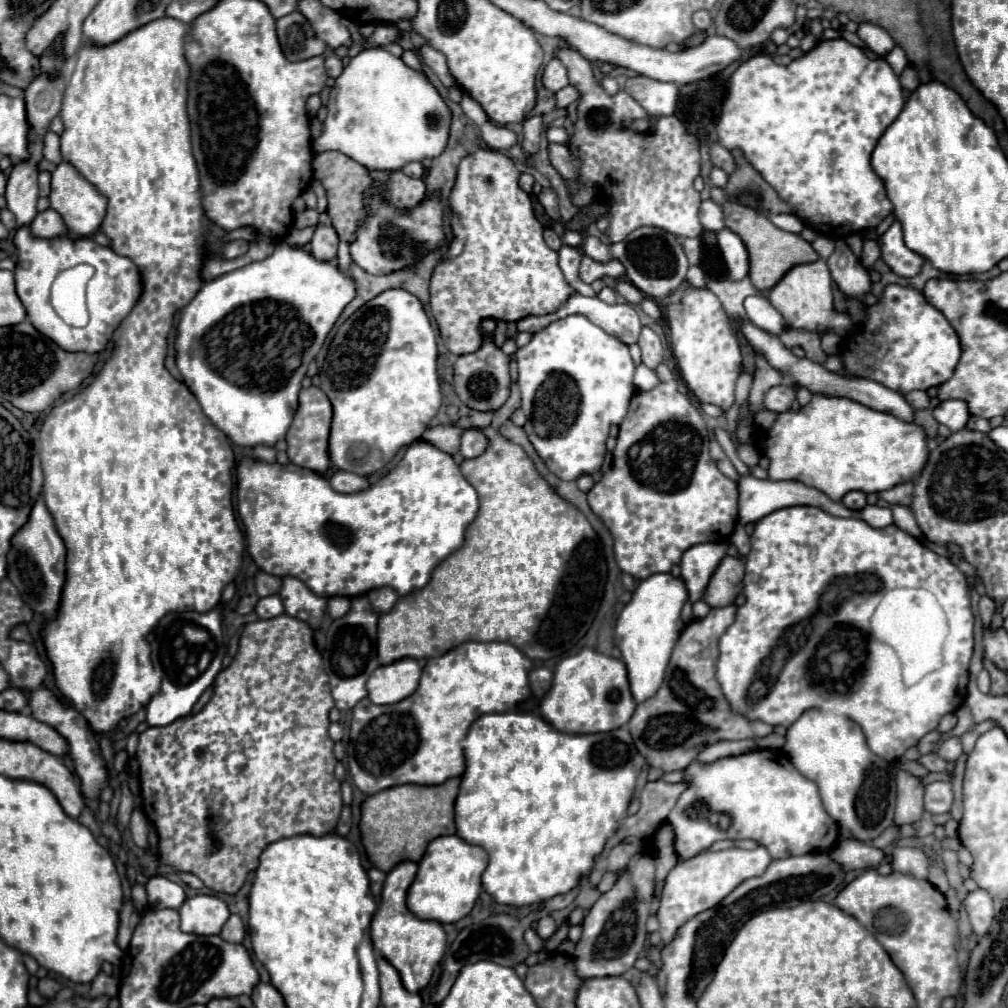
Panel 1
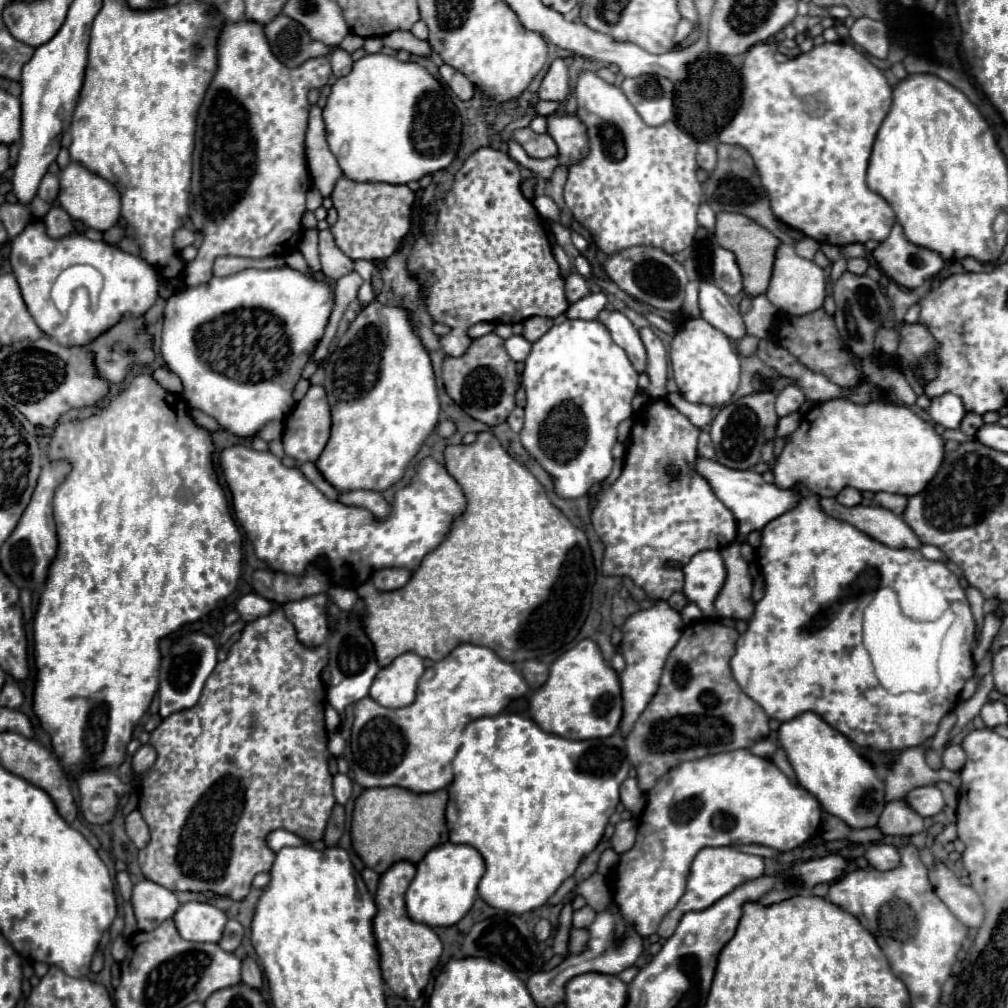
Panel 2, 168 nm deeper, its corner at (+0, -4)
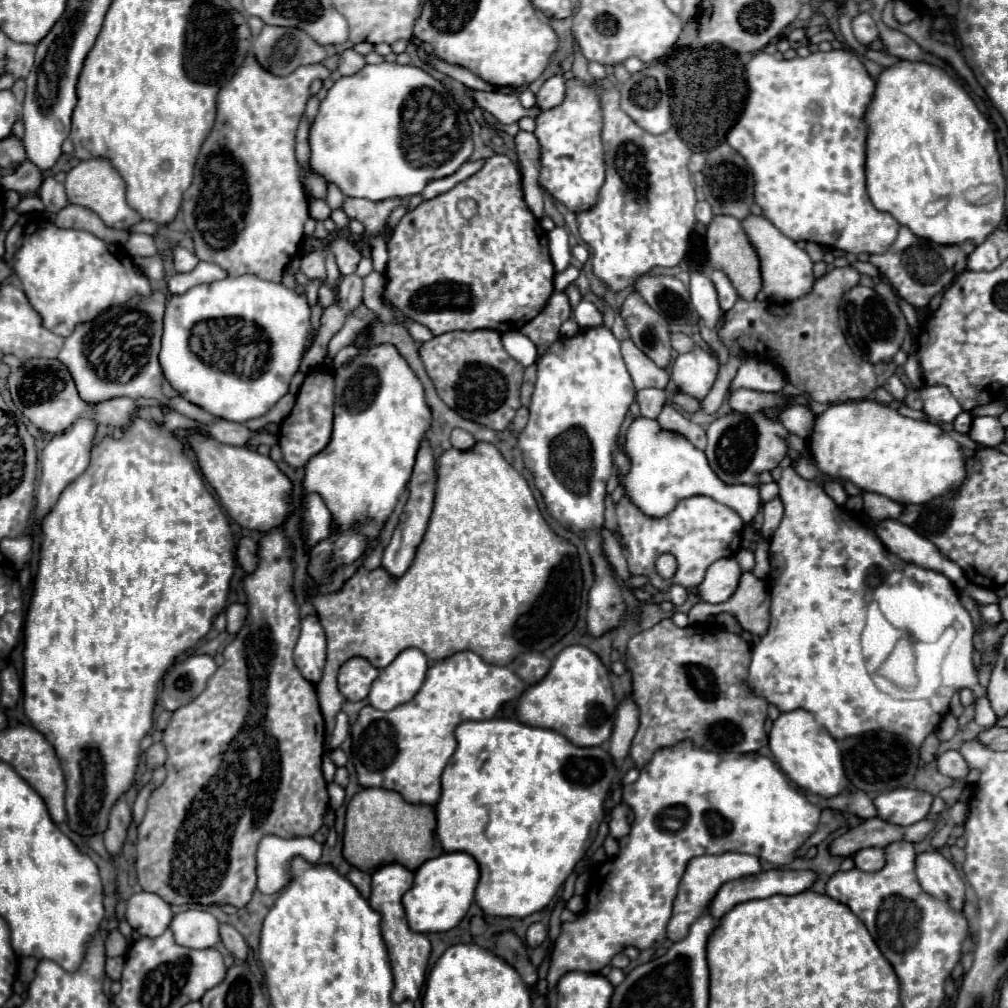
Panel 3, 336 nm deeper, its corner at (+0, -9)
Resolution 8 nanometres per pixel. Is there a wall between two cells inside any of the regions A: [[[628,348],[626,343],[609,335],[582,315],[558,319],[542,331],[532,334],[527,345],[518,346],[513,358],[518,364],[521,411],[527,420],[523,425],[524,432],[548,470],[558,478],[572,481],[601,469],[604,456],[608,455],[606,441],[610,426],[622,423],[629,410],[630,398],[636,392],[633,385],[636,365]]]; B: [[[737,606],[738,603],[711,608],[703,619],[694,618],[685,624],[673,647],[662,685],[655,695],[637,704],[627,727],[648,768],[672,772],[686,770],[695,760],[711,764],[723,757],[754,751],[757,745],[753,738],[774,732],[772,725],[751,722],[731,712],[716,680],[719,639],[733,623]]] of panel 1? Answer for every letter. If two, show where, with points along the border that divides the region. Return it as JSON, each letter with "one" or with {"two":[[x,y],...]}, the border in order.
{"A":"one","B":{"two":[[752,738],[724,739],[706,744],[697,753],[695,759]]}}

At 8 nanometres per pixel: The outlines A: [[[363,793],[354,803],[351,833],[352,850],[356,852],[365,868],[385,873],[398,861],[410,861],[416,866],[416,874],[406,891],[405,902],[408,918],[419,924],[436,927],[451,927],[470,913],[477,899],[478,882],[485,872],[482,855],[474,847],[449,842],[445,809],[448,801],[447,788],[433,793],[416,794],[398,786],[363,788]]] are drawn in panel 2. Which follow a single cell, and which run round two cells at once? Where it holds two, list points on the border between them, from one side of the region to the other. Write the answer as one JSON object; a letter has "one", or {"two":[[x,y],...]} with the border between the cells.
{"A":{"two":[[448,842],[434,846],[416,865]]}}

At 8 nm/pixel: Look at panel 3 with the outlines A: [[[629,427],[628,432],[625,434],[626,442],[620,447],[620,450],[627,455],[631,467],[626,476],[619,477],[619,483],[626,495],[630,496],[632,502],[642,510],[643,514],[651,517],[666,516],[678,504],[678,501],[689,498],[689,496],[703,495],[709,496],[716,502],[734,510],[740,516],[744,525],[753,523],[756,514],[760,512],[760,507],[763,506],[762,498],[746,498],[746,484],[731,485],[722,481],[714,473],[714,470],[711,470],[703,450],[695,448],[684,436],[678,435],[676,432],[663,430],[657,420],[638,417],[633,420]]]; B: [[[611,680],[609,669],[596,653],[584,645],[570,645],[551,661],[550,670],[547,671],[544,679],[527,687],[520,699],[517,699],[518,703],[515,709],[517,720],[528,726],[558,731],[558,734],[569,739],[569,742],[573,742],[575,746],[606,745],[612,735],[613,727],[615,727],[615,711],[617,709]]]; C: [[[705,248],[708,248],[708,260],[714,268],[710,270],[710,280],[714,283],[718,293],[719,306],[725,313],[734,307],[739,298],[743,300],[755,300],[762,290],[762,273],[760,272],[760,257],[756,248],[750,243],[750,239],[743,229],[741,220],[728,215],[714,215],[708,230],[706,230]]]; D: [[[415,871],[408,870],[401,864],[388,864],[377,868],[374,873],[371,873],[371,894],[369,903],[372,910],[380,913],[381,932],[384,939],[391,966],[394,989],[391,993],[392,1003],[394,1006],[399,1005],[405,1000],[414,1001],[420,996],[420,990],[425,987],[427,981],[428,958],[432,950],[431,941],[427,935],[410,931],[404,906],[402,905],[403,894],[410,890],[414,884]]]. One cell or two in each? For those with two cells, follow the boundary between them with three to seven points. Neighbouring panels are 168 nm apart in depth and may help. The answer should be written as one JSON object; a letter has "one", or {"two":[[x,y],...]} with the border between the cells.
{"A":"one","B":"one","C":{"two":[[718,270],[727,277],[739,297]]},"D":"one"}

